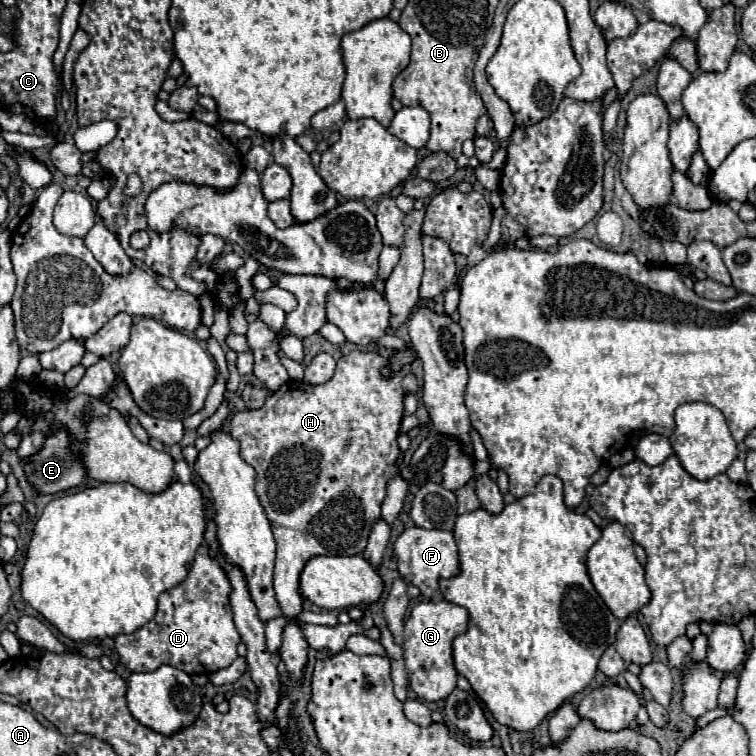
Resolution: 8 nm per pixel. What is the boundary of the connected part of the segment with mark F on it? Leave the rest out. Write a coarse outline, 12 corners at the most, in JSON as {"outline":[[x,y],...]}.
{"outline":[[407,528],[399,572],[425,598],[459,574],[453,532]]}

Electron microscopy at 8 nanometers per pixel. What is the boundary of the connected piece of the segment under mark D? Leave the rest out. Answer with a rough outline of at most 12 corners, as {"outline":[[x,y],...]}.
{"outline":[[201,544],[145,628],[131,672],[211,674],[237,658],[229,578]]}

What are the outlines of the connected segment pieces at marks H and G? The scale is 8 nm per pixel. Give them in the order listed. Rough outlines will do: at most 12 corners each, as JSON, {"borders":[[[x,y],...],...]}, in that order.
{"borders":[[[353,350],[231,434],[277,542],[283,616],[313,556],[363,554],[405,400]],[[419,602],[407,620],[403,660],[411,690],[429,702],[457,686],[453,640],[469,612]]]}

